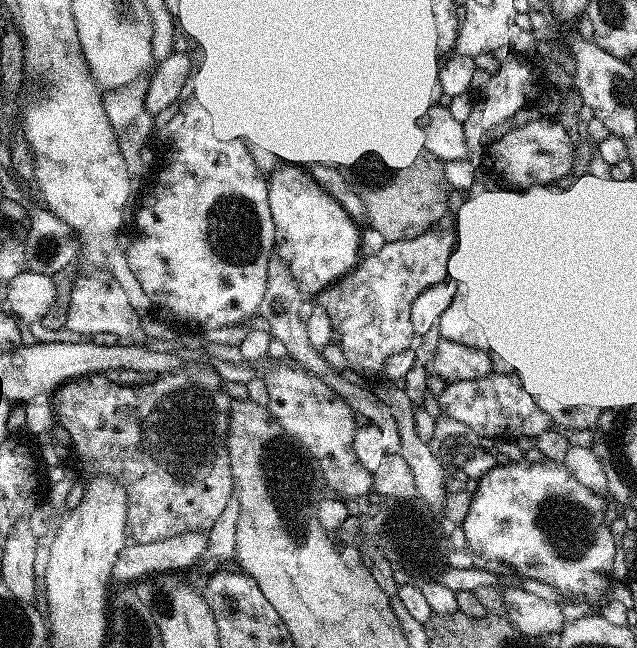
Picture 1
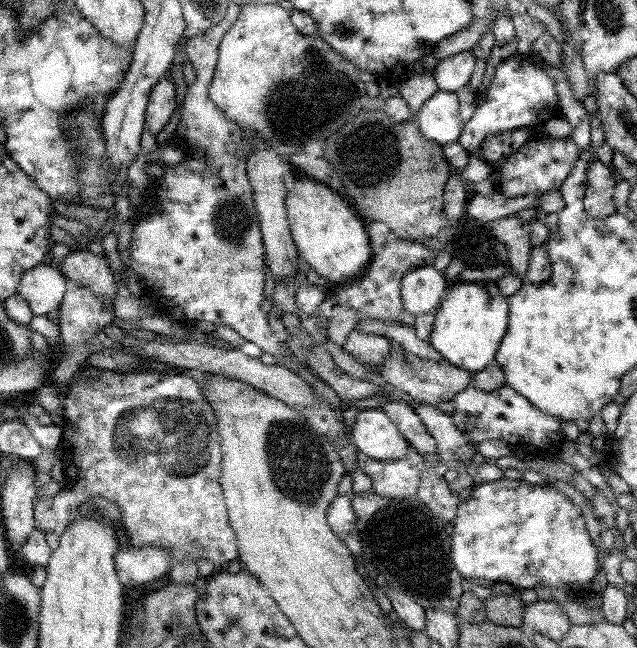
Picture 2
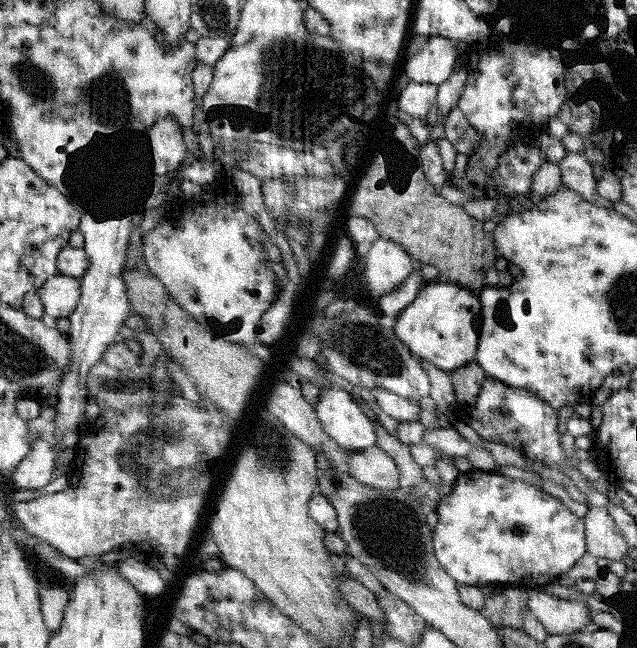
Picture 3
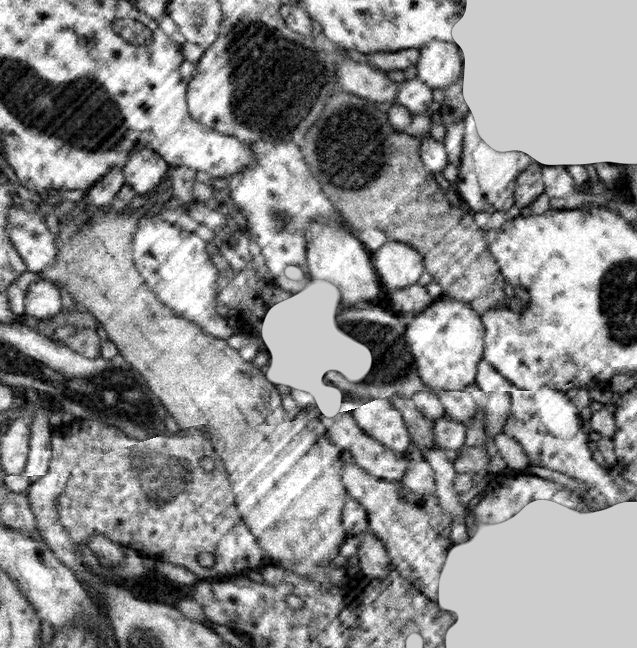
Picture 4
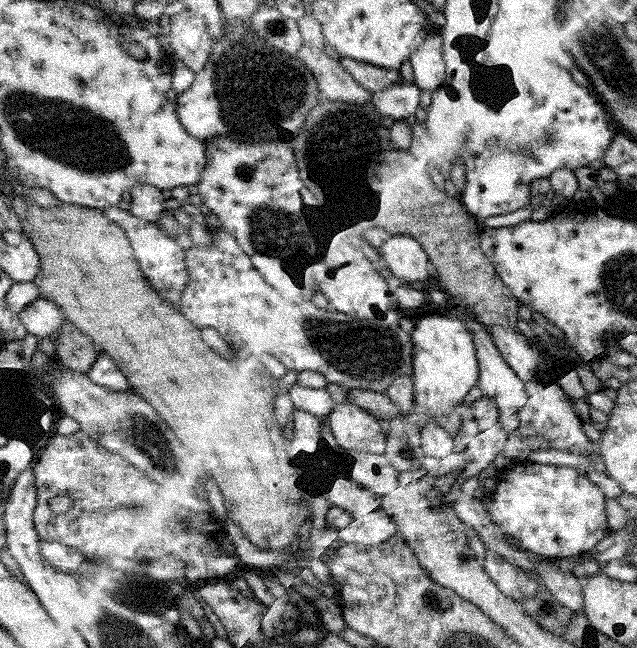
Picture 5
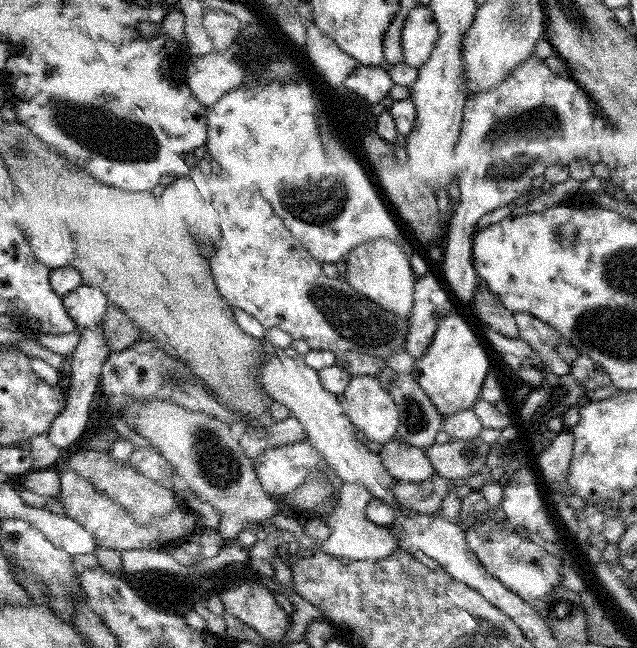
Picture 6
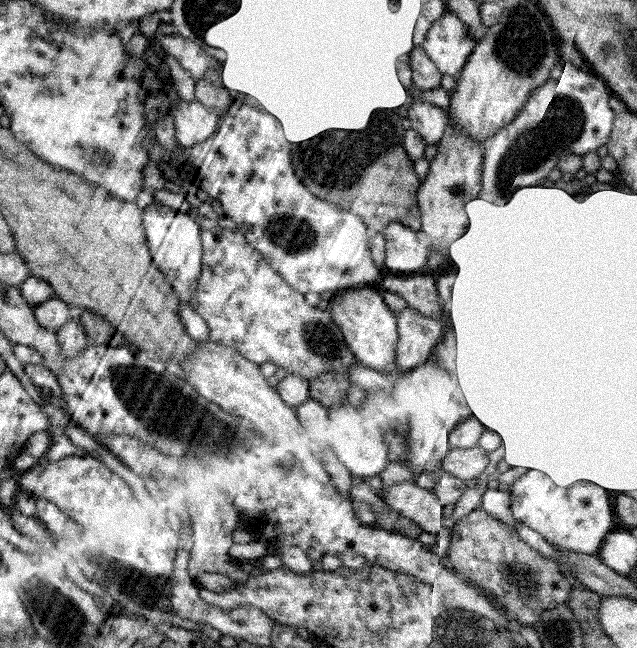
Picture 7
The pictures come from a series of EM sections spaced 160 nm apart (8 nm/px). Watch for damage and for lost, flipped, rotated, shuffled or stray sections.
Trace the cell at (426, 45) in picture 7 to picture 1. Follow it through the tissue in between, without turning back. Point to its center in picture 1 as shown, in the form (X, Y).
(455, 76)

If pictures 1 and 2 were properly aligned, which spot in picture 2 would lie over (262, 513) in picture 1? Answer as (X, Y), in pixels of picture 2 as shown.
(265, 503)

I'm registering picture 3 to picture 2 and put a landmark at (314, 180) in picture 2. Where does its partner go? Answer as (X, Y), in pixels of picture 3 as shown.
(332, 186)

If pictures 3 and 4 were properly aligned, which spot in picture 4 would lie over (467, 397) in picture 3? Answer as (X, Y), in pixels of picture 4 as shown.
(498, 400)

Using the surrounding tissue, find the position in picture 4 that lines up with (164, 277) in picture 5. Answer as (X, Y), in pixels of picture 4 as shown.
(169, 264)

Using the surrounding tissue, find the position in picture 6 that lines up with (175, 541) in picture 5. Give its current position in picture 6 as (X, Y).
(202, 542)

